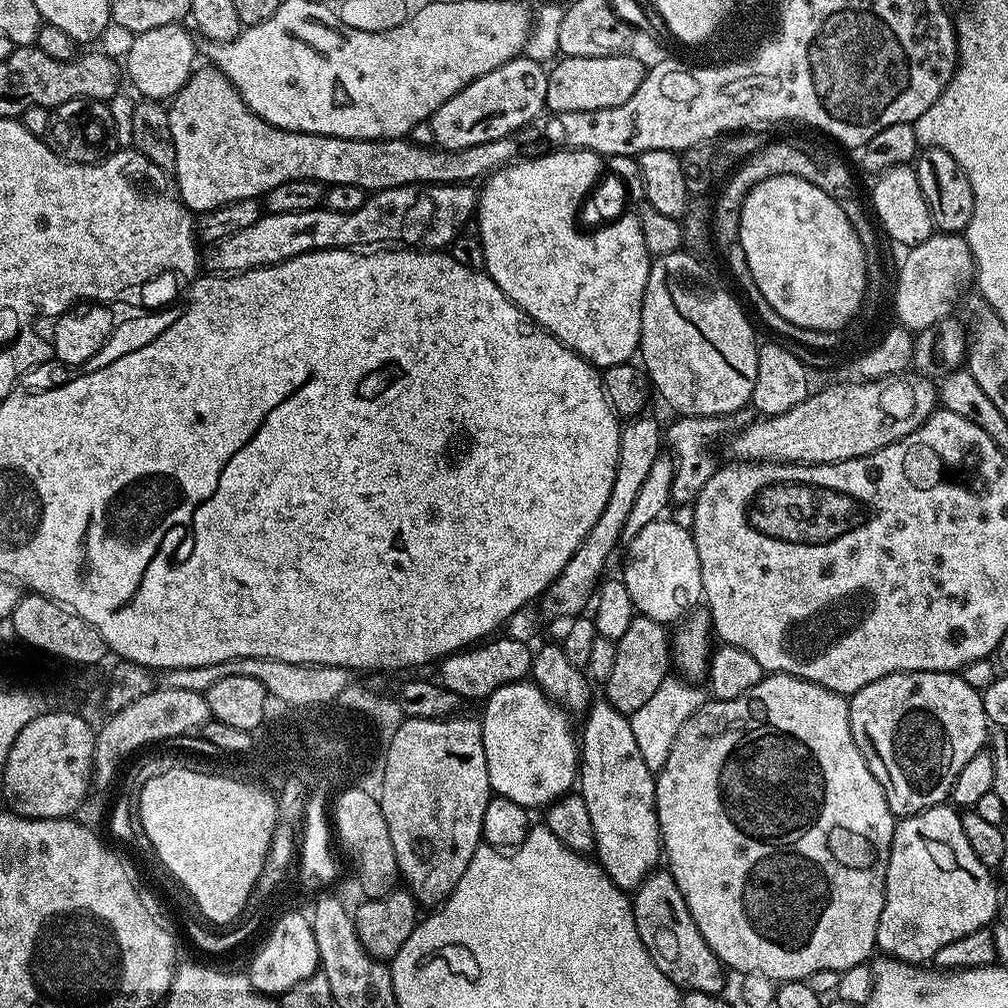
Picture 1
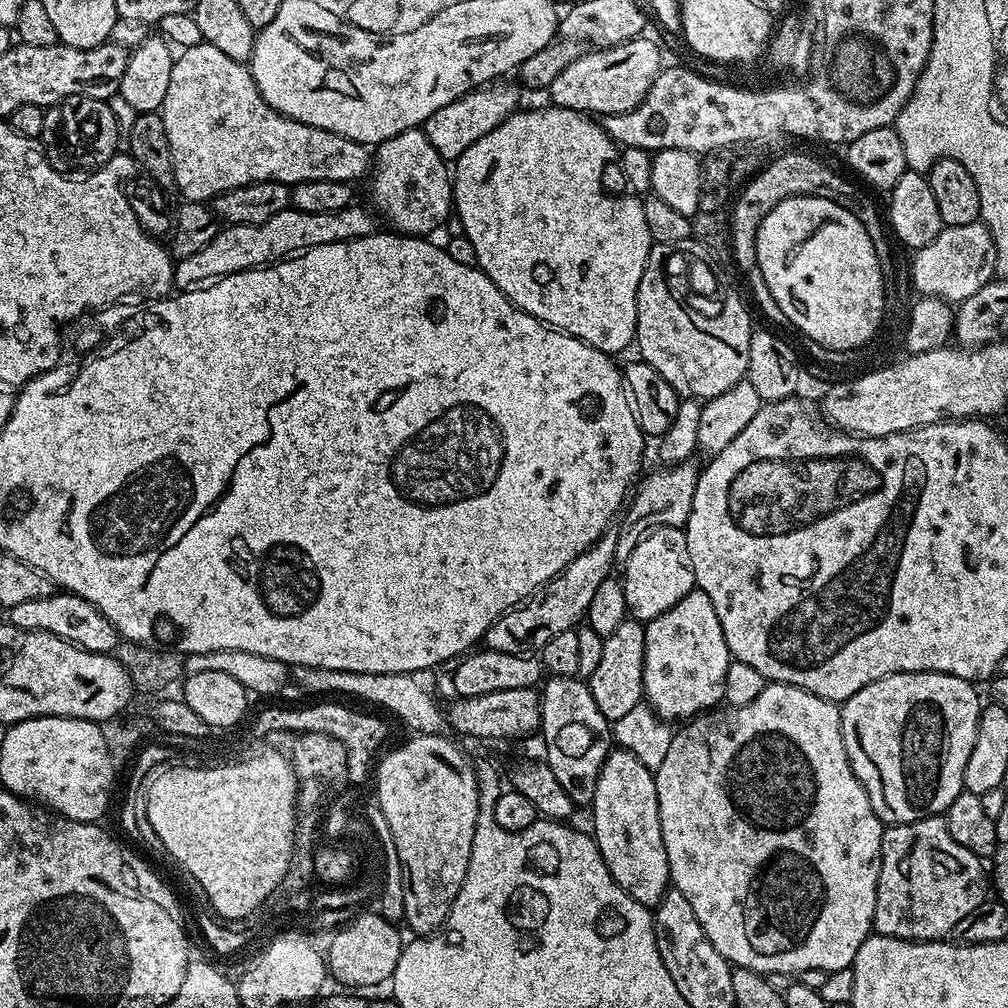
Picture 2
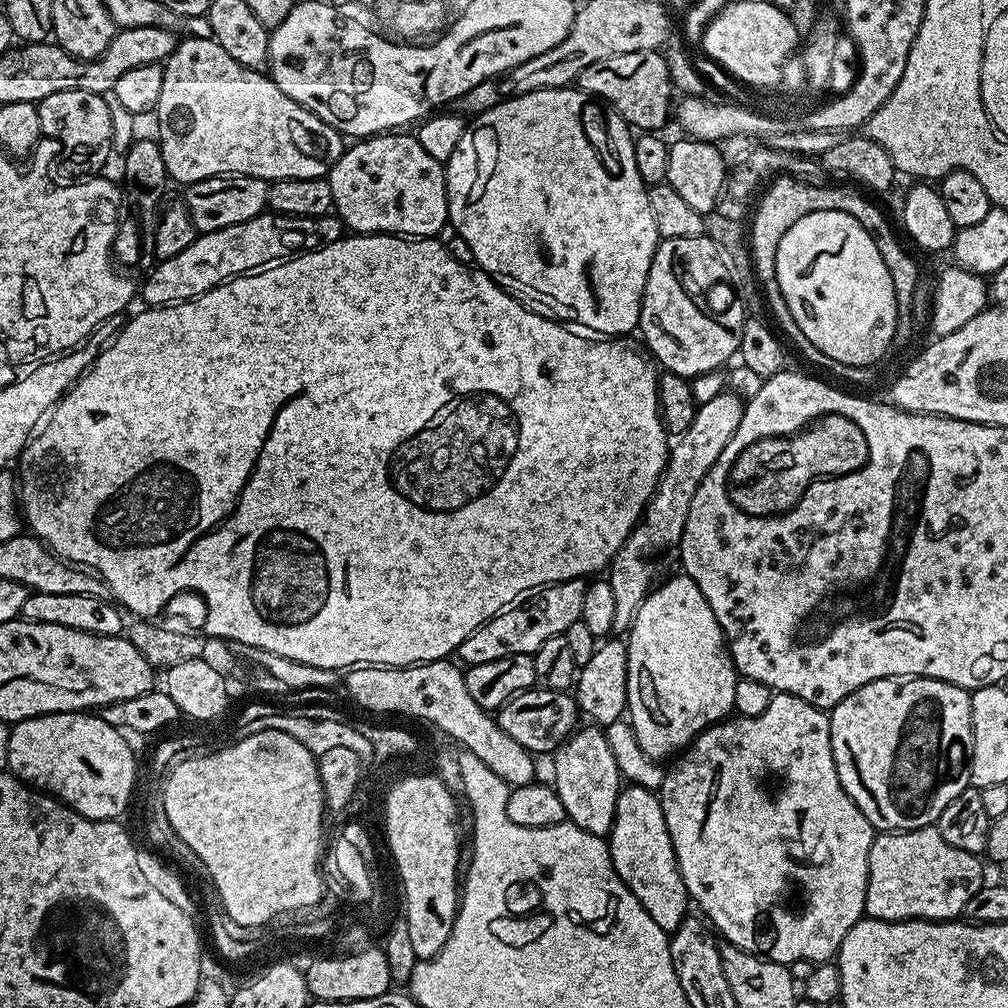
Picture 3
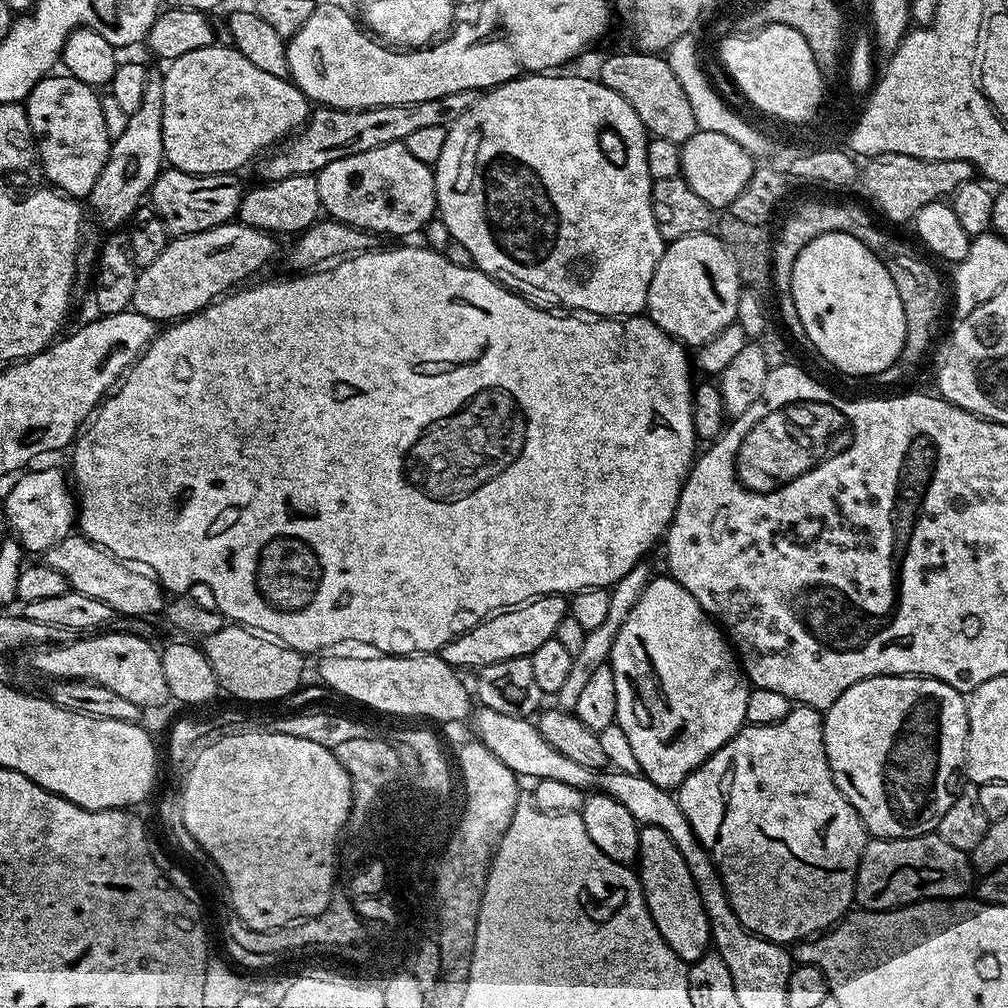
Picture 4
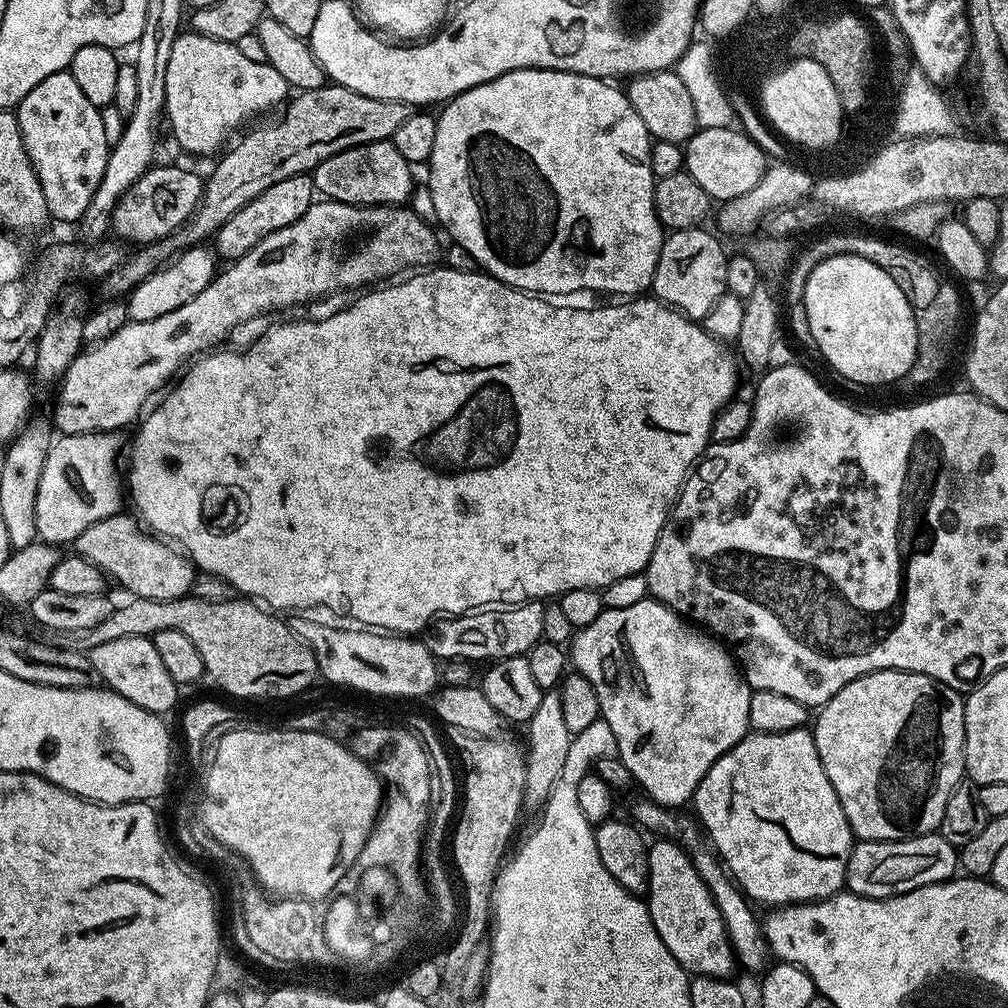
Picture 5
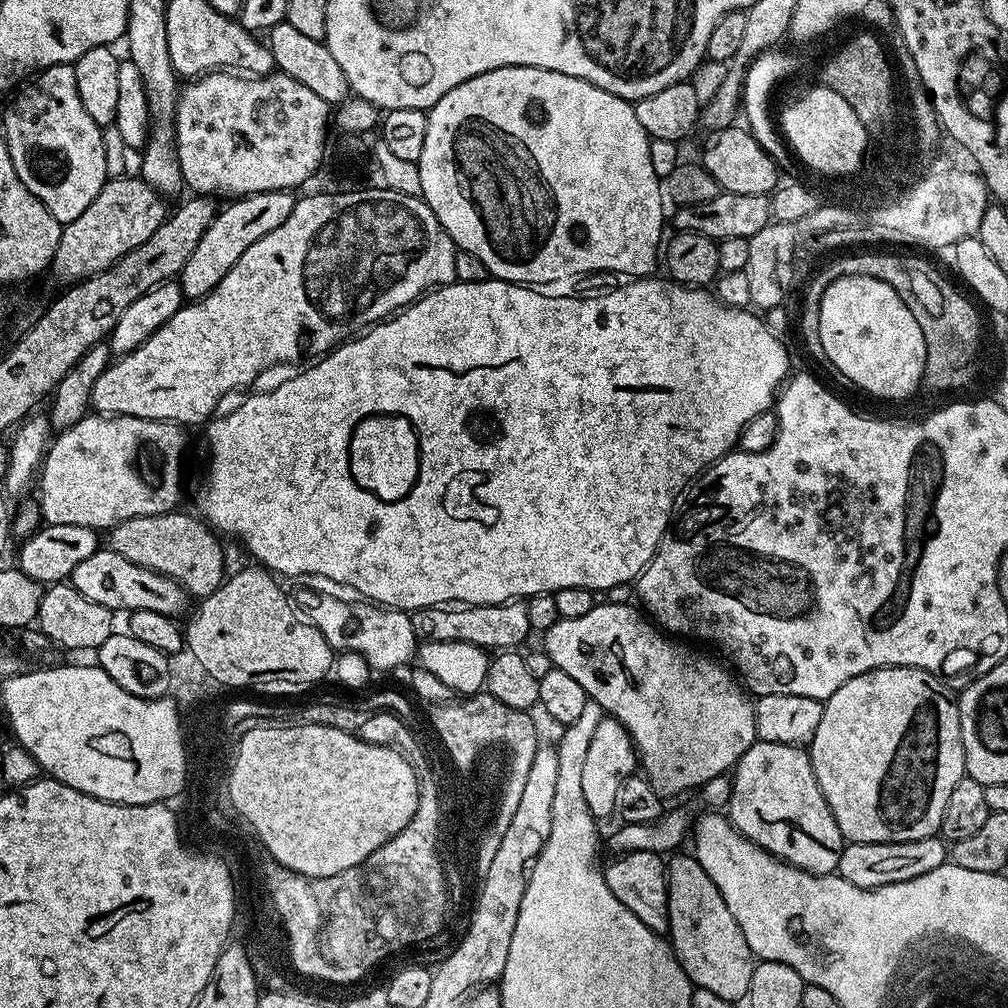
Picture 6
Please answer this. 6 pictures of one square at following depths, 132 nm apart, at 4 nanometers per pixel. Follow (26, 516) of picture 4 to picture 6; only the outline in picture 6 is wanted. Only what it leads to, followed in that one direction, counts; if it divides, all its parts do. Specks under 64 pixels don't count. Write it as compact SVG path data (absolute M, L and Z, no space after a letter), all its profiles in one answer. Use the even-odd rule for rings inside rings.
M103 414L83 416L78 423L63 429L51 441L50 447L43 458L42 467L38 472L38 486L40 484L38 503L41 517L50 524L90 526L97 530L110 530L118 522L126 522L130 518L157 516L163 512L177 511L181 507L180 495L184 492L183 486L180 485L180 459L184 456L184 432L185 429L181 425L173 424L170 420L147 420L146 418L134 418L133 416L105 416Z

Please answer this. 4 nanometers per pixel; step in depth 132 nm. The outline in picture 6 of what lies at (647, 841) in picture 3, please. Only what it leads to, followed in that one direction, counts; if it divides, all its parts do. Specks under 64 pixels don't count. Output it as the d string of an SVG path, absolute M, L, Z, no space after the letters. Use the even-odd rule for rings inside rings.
M673 855L666 864L668 874L667 935L670 937L672 950L676 953L676 961L682 966L682 970L696 988L711 990L713 994L718 994L718 998L726 998L733 1002L743 1001L750 990L750 978L754 974L757 961L753 957L750 946L746 946L746 938L738 927L738 922L734 922L734 914L730 914L726 902L722 902L722 894L718 894L718 886L710 882L710 874L702 870L695 855L680 855Z

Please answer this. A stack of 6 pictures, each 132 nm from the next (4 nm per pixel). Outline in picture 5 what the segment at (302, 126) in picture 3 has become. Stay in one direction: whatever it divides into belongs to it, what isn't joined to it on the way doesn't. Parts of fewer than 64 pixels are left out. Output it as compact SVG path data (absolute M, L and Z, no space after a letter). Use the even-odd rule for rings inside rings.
M191 30L181 31L180 37L174 42L174 50L170 54L166 69L166 124L167 127L168 124L172 127L173 138L192 156L215 157L229 143L228 135L235 128L242 127L251 116L268 112L275 104L283 105L289 99L290 89L286 78L282 78L282 74L278 74L274 66L255 55L247 56L242 49L240 44L222 42L218 38L206 38Z

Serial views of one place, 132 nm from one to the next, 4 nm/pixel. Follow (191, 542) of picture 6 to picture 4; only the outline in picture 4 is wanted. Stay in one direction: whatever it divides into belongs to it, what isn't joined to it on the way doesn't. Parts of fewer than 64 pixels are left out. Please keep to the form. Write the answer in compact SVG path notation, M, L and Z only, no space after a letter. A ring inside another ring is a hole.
M73 534L62 538L62 542L58 542L54 546L50 546L47 552L43 553L43 563L48 564L54 570L58 570L58 574L62 574L65 585L73 592L81 592L82 594L90 594L90 598L98 598L98 602L106 602L106 606L112 608L113 613L124 616L156 616L159 617L163 613L166 603L166 589L155 575L149 574L147 571L141 570L136 566L129 566L125 561L112 555L104 548L100 548L93 540L88 540L83 534Z

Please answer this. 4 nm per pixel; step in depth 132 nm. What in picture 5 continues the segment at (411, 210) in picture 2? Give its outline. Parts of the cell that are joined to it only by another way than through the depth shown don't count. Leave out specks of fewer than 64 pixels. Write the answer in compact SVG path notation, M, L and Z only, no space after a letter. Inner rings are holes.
M389 140L366 143L360 147L340 151L318 165L312 173L313 189L325 199L359 204L400 206L411 199L416 181L412 178L412 166Z

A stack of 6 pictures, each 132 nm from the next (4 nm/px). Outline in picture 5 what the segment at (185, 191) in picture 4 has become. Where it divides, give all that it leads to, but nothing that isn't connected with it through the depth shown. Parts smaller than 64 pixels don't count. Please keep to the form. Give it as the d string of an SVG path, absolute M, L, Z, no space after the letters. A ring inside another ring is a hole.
M155 165L144 172L119 200L112 211L111 229L119 239L142 246L164 239L190 219L200 205L203 193L204 180L198 173L178 166Z

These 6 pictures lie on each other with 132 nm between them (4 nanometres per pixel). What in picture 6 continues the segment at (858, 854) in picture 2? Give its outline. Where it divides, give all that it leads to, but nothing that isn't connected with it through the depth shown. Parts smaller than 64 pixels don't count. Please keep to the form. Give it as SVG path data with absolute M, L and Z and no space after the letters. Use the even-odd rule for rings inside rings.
M757 740L736 762L730 777L732 792L726 803L726 815L746 839L803 872L815 876L836 872L846 841L842 830L838 830L838 822L834 822L834 814L818 786L818 778L814 778L812 757L801 745Z

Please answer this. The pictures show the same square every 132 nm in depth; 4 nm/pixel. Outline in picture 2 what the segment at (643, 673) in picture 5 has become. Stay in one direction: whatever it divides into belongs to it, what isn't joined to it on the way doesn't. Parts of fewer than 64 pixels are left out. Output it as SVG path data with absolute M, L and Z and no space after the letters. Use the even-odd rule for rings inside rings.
M699 590L686 594L676 605L665 613L658 614L647 621L646 654L644 655L644 695L649 708L669 722L687 721L719 705L724 699L726 686L726 670L730 663L730 653L726 646L726 638L722 634L722 622L718 622L718 614L714 614L714 602Z

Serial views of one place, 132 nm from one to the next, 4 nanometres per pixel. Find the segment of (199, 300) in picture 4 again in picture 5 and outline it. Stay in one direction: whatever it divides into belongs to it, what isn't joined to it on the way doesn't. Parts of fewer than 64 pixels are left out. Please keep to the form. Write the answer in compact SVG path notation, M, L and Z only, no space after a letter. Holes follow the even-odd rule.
M208 246L187 248L174 256L166 266L157 269L142 283L133 288L126 296L128 319L134 322L150 322L154 318L162 318L162 314L170 314L170 310L178 310L178 306L186 306L190 298L198 298L206 286L218 275L217 257Z

